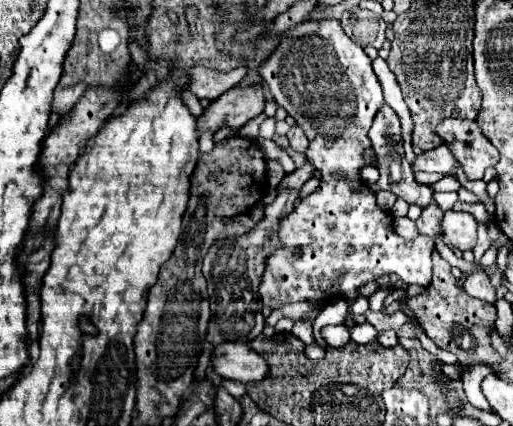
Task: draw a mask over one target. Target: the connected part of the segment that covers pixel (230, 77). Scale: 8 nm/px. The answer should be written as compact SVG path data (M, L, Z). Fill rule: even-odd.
M195 66L189 70L189 90L197 96L197 98L207 98L207 100L217 100L223 92L227 92L229 88L237 86L239 80L243 80L247 74L247 68L235 68L229 72L217 72L205 66Z

